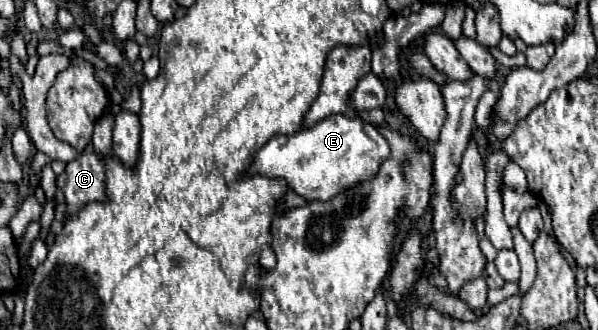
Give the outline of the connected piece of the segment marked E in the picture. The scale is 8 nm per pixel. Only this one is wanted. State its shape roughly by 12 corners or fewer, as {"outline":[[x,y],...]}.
{"outline":[[332,114],[262,146],[248,174],[330,200],[390,158],[380,128]]}

